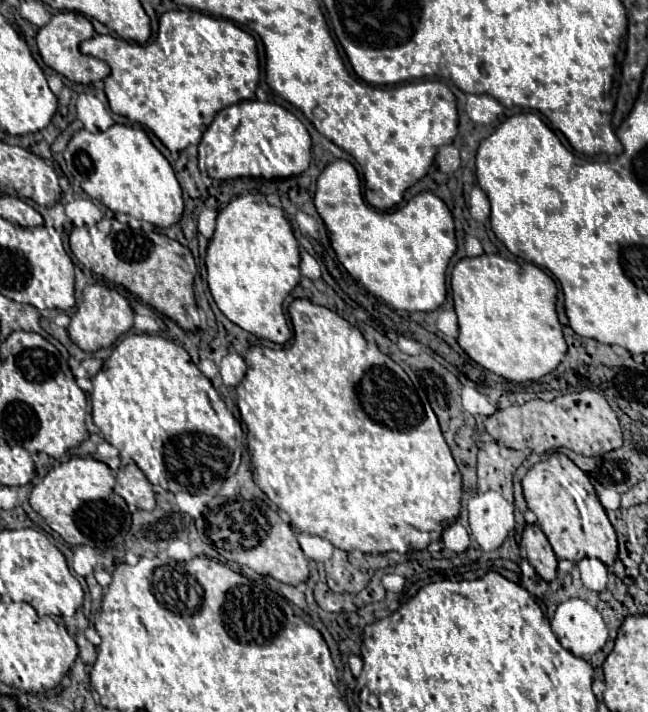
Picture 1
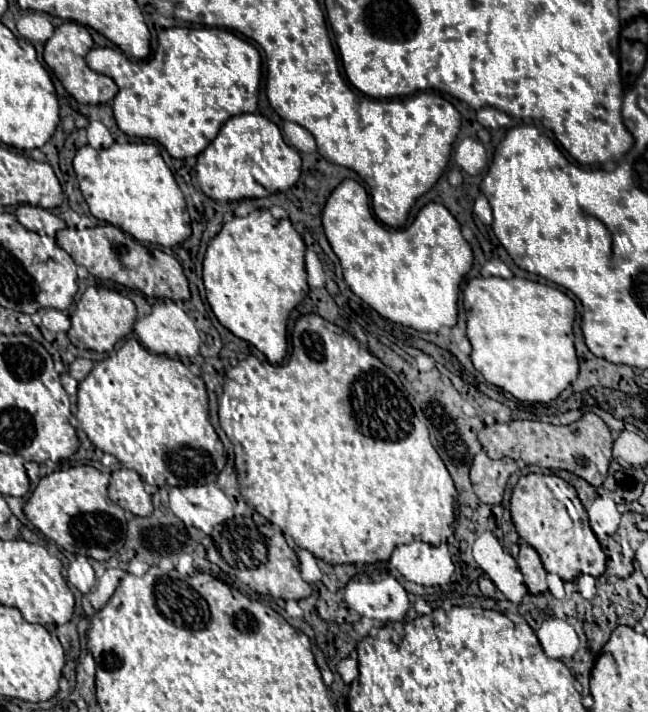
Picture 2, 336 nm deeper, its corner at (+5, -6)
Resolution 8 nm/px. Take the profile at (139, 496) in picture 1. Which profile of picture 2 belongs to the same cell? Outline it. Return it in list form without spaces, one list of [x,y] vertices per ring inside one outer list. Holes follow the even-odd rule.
[[[119,469],[111,475],[109,497],[121,509],[131,511],[133,515],[147,517],[153,513],[151,495],[143,489],[141,477],[131,469]]]

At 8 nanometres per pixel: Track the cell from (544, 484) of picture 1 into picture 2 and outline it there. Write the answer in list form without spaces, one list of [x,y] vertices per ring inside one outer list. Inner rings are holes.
[[[529,473],[513,487],[509,509],[519,537],[539,553],[547,573],[555,573],[563,581],[575,581],[579,575],[603,575],[605,553],[587,523],[587,513],[575,489],[567,481],[557,475]]]

